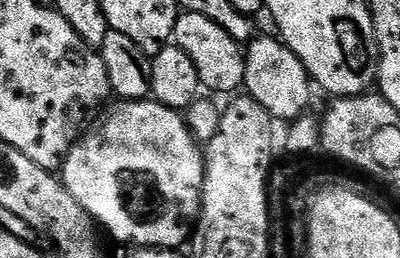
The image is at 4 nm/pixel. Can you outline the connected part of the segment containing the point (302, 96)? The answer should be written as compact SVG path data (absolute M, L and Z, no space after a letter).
M257 34L244 51L246 77L243 90L251 99L258 101L262 109L270 112L273 120L291 121L299 119L309 110L312 103L314 84L308 76L306 65L298 61L298 57L284 43L283 39L272 35Z

